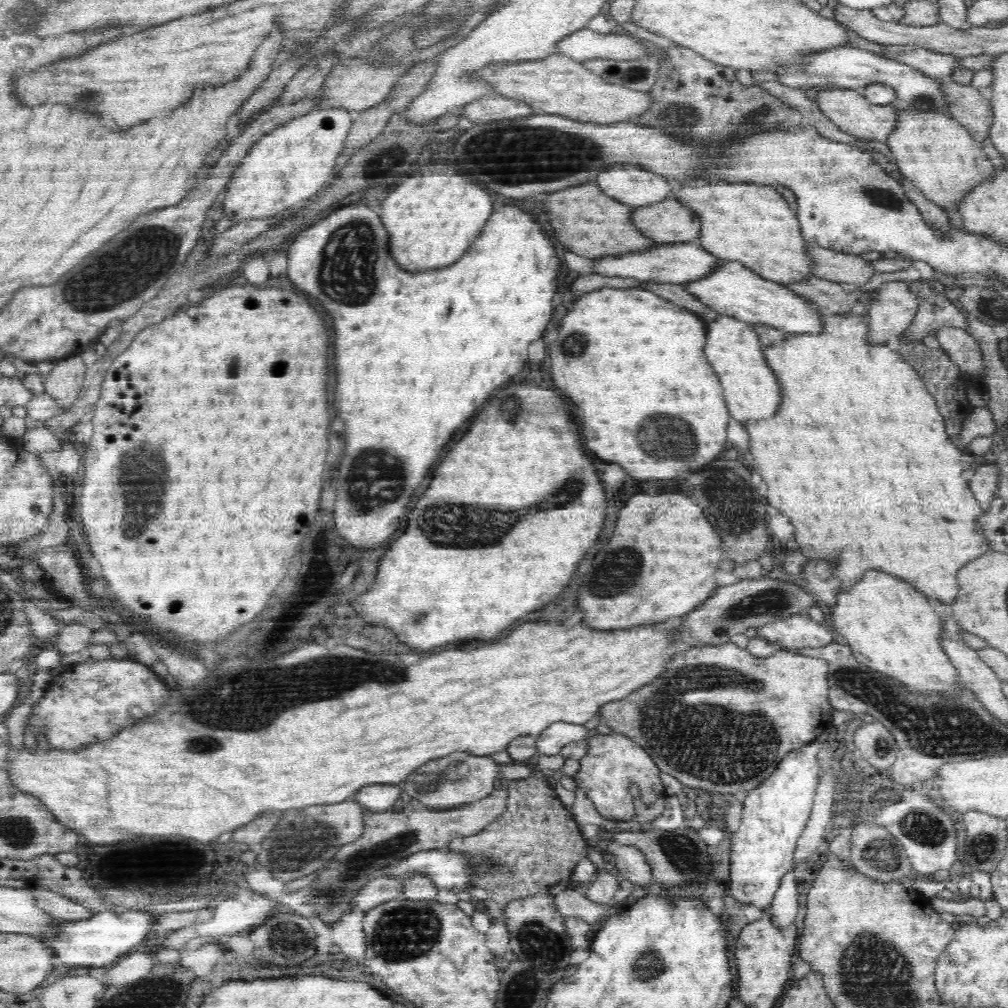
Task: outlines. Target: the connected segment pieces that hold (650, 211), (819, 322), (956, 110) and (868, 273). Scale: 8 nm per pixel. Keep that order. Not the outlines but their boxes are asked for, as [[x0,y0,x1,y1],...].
[[633,197,701,245],[685,261,825,335],[944,78,994,142],[806,244,877,286]]

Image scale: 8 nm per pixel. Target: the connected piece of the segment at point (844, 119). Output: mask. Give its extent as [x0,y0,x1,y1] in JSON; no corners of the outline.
[816,88,900,143]

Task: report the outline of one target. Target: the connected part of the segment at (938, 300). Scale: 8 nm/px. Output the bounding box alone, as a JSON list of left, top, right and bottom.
[905,295,968,341]

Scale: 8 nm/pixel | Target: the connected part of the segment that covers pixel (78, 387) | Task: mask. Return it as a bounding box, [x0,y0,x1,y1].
[44,355,86,412]

